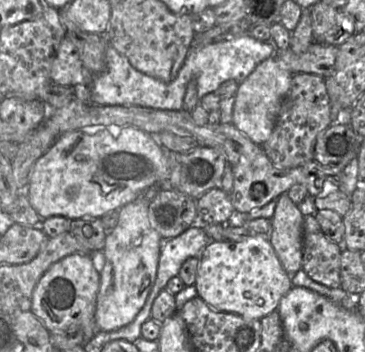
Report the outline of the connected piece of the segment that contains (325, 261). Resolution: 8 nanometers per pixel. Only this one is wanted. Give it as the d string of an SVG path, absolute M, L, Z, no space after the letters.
M315 215L304 216L302 270L315 282L340 288L342 245L329 240Z

